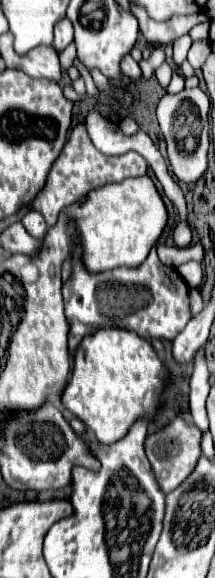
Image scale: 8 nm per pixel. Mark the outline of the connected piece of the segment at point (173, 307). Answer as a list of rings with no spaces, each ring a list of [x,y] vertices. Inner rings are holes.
[[[69,219],[69,237],[73,241],[71,253],[71,277],[63,283],[65,315],[69,319],[69,353],[75,355],[85,335],[93,335],[103,327],[119,327],[135,331],[143,339],[169,339],[183,331],[191,313],[187,305],[187,283],[173,267],[159,261],[155,249],[149,253],[143,265],[137,269],[117,267],[105,273],[89,273],[81,261],[81,241],[73,219]]]

